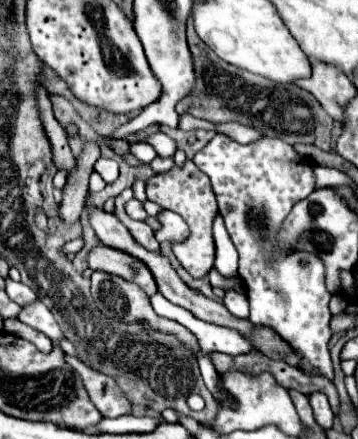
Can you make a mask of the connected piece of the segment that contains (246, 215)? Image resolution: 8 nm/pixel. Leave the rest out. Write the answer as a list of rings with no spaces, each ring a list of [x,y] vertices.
[[[215,134],[211,142],[193,156],[193,162],[209,176],[219,202],[219,214],[239,252],[239,278],[243,280],[251,304],[249,320],[253,324],[271,326],[295,348],[295,354],[287,358],[291,366],[333,380],[327,348],[331,338],[329,300],[333,296],[325,286],[325,264],[313,252],[277,248],[277,234],[287,216],[285,212],[315,190],[313,162],[277,138],[263,136],[251,144],[239,144],[227,134]]]

